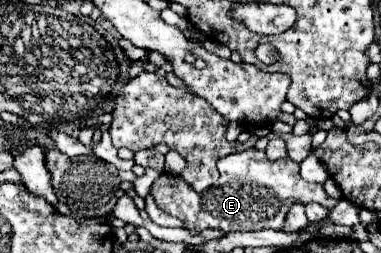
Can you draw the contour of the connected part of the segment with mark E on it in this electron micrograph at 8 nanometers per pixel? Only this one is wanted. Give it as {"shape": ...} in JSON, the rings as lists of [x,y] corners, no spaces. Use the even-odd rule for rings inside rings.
{"shape":[[[244,150],[220,158],[220,180],[206,192],[194,192],[180,176],[162,174],[152,184],[152,194],[164,212],[180,218],[184,228],[192,234],[214,228],[222,232],[250,232],[250,230],[280,230],[292,204],[318,202],[334,208],[336,202],[324,192],[322,184],[312,184],[300,178],[298,164],[290,158],[268,160],[262,150]]]}

